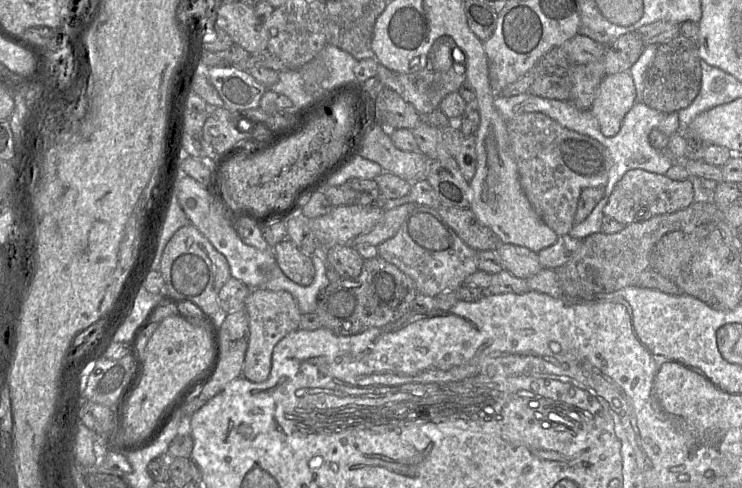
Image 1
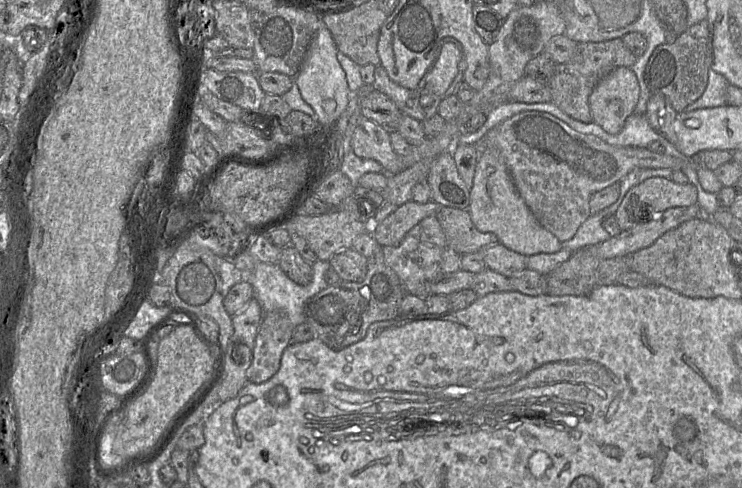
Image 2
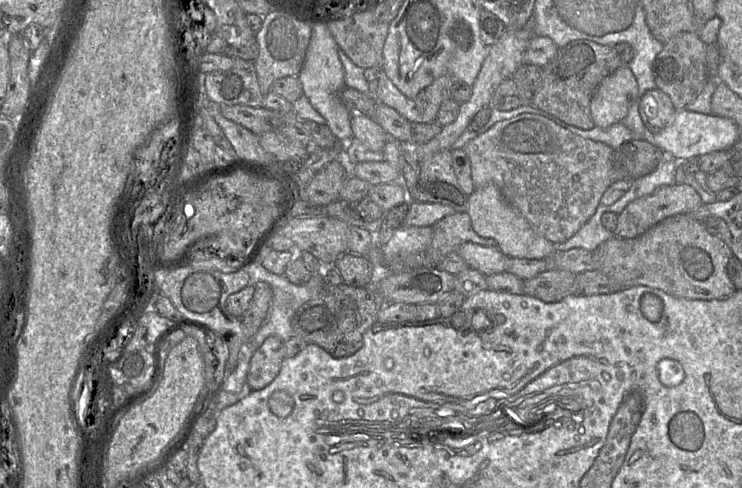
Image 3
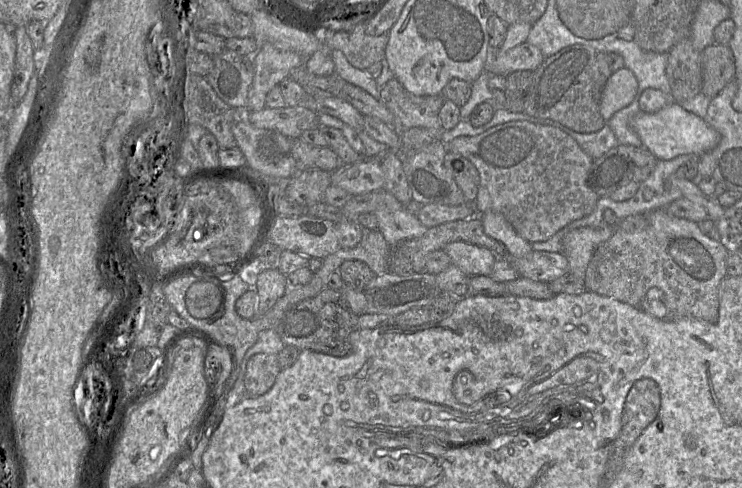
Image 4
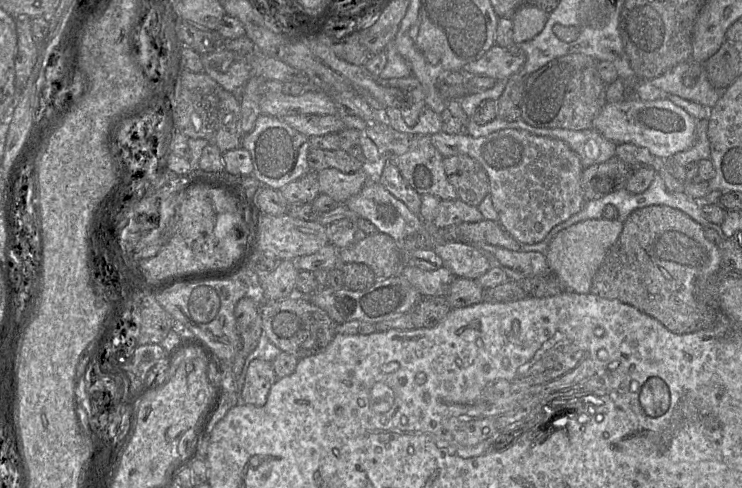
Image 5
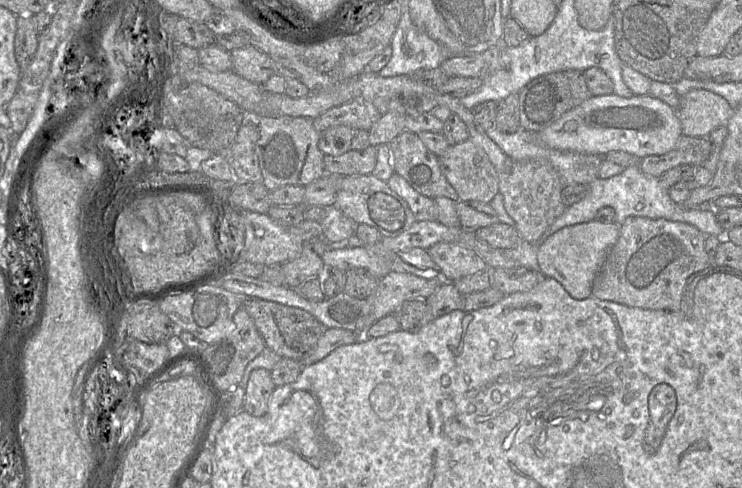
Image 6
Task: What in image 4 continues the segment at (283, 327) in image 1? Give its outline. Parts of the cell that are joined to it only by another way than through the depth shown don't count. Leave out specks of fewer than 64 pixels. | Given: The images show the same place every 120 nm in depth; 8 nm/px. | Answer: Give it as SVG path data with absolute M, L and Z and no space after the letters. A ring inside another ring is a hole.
M276 354L253 355L248 360L244 376L245 397L258 397L268 392L280 371Z

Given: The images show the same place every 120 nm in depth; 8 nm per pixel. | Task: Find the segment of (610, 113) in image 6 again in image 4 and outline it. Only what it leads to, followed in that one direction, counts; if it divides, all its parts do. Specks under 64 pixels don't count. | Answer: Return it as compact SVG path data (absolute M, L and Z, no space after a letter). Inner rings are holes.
M672 101L655 113L639 111L631 119L630 126L641 139L642 146L659 161L670 160L680 155L711 153L720 142L720 134L708 125L705 119Z

